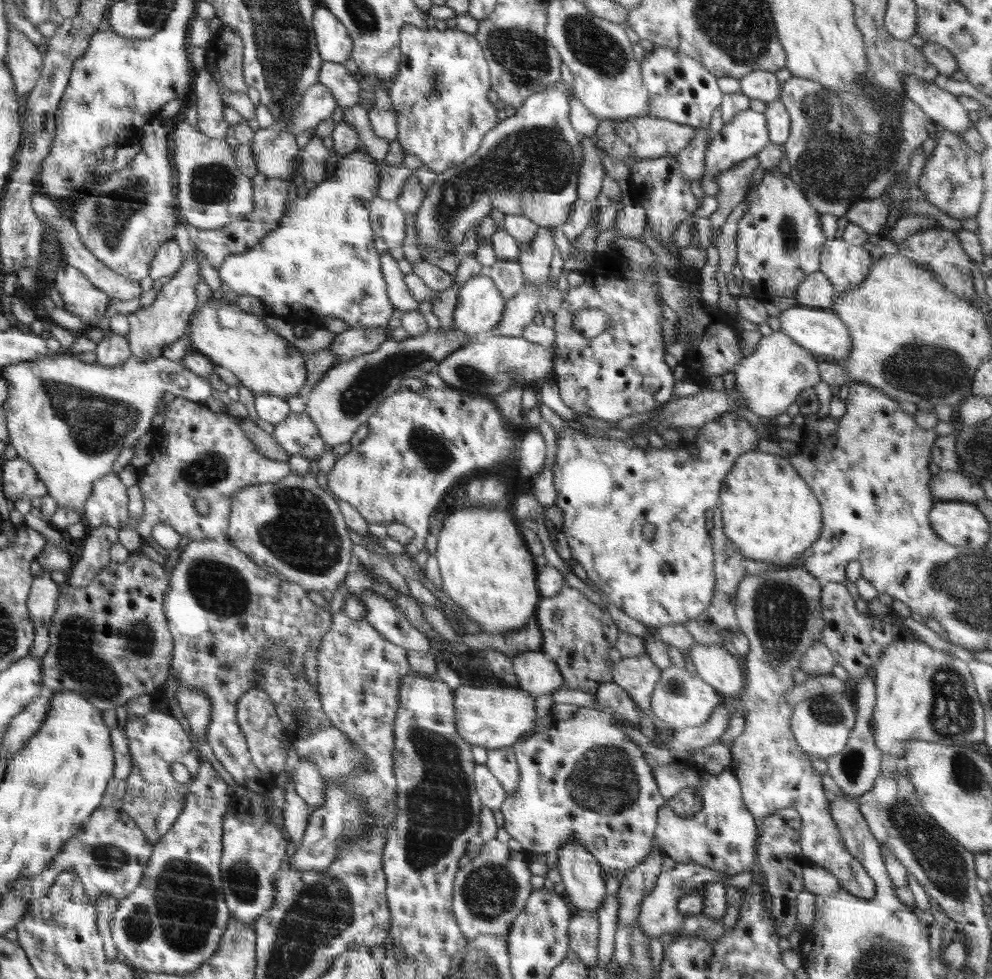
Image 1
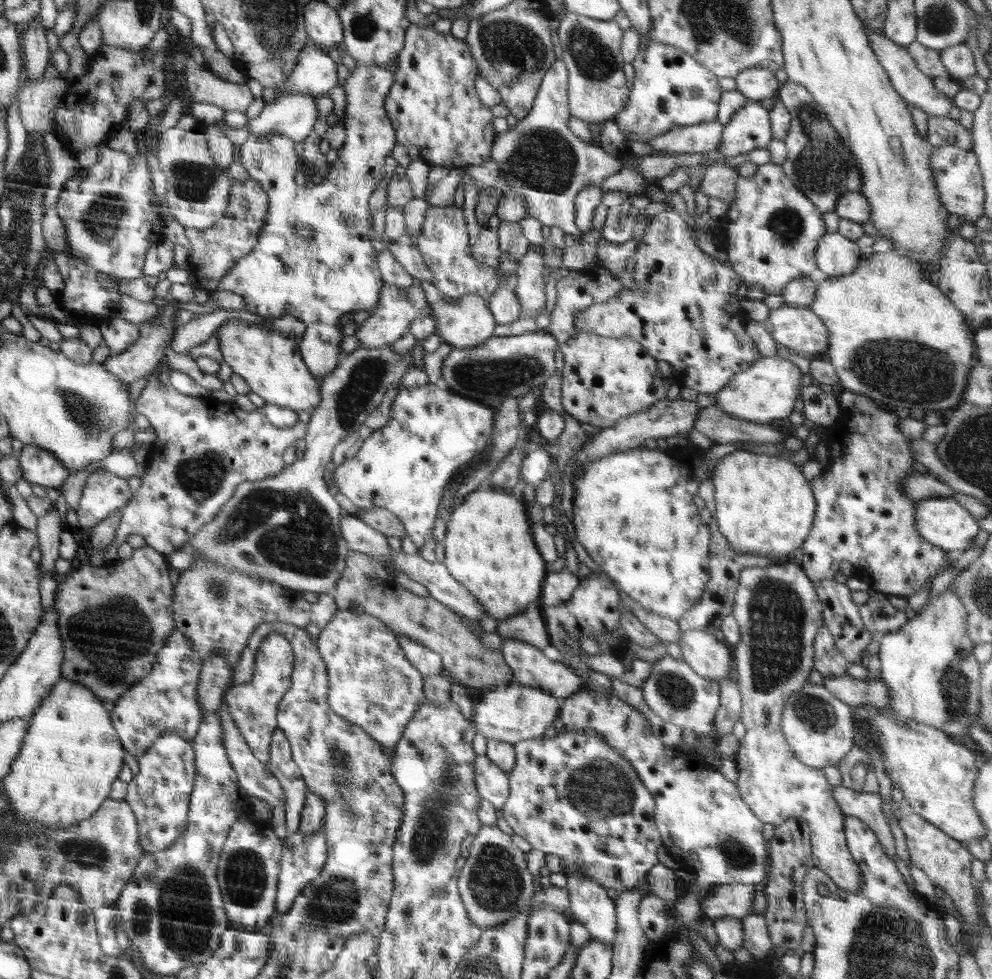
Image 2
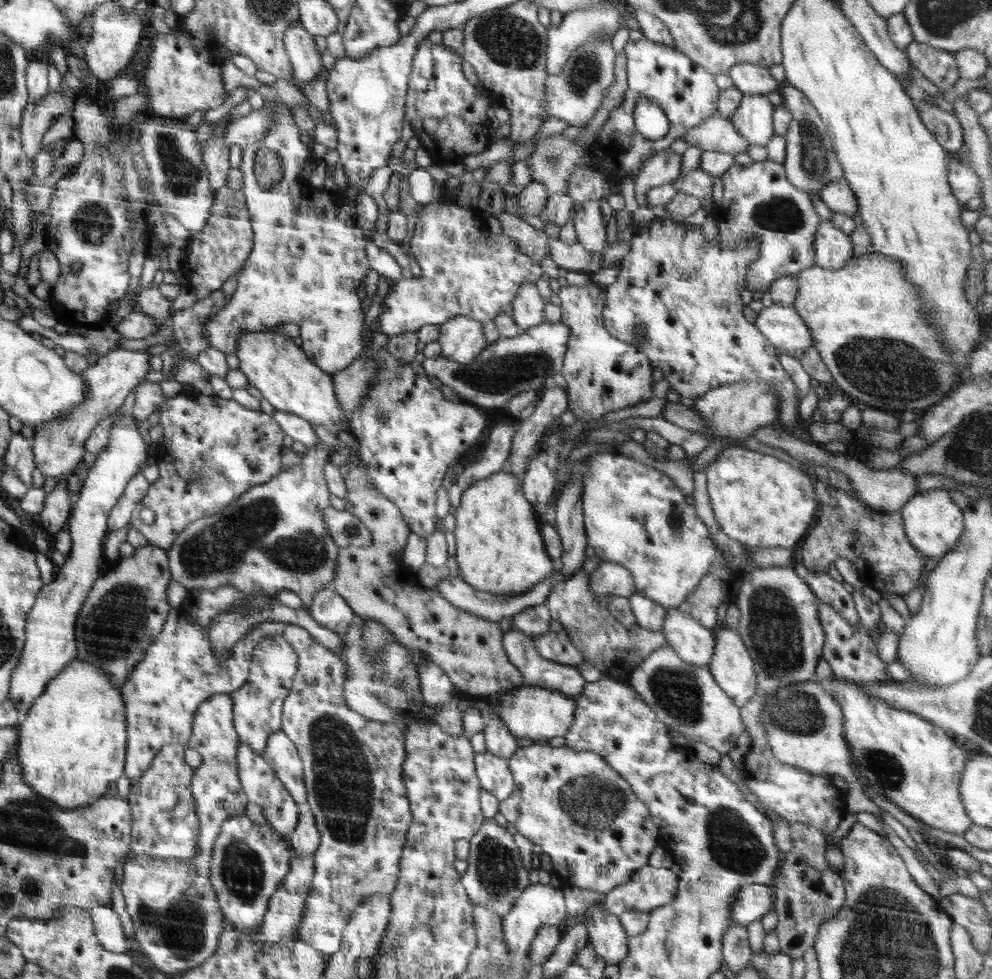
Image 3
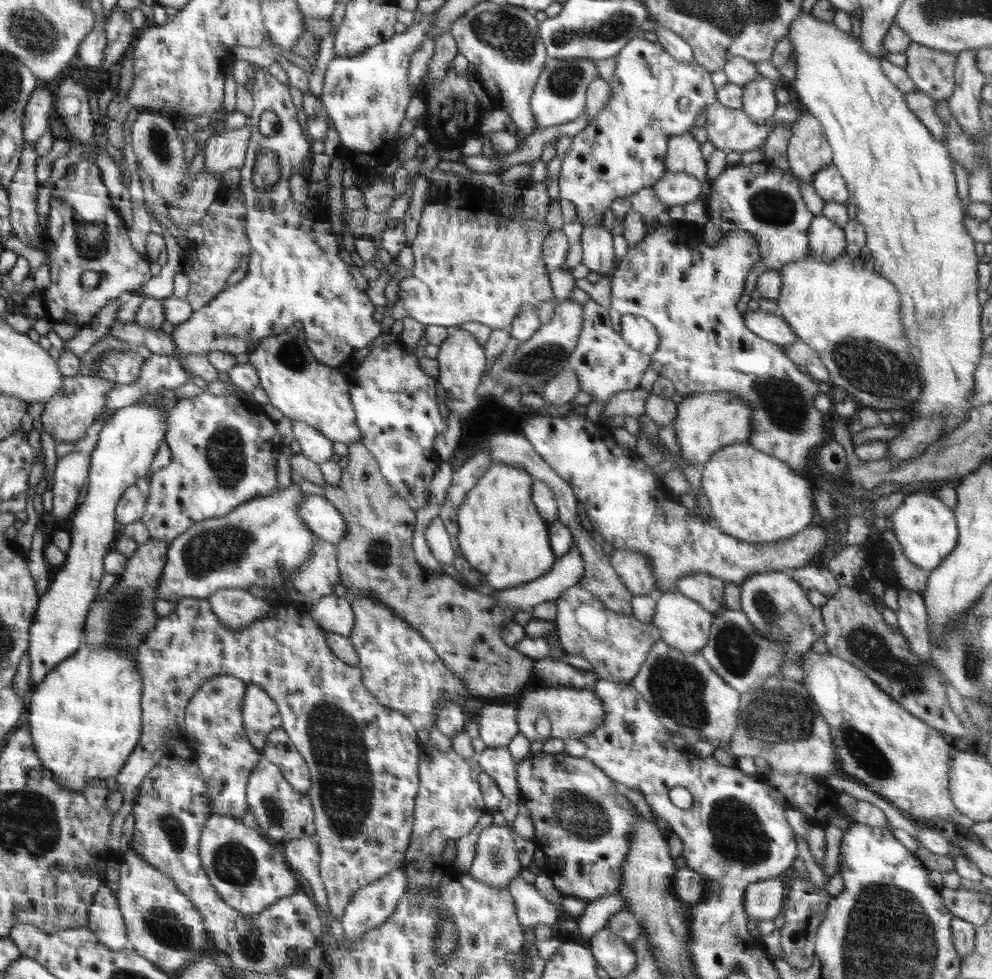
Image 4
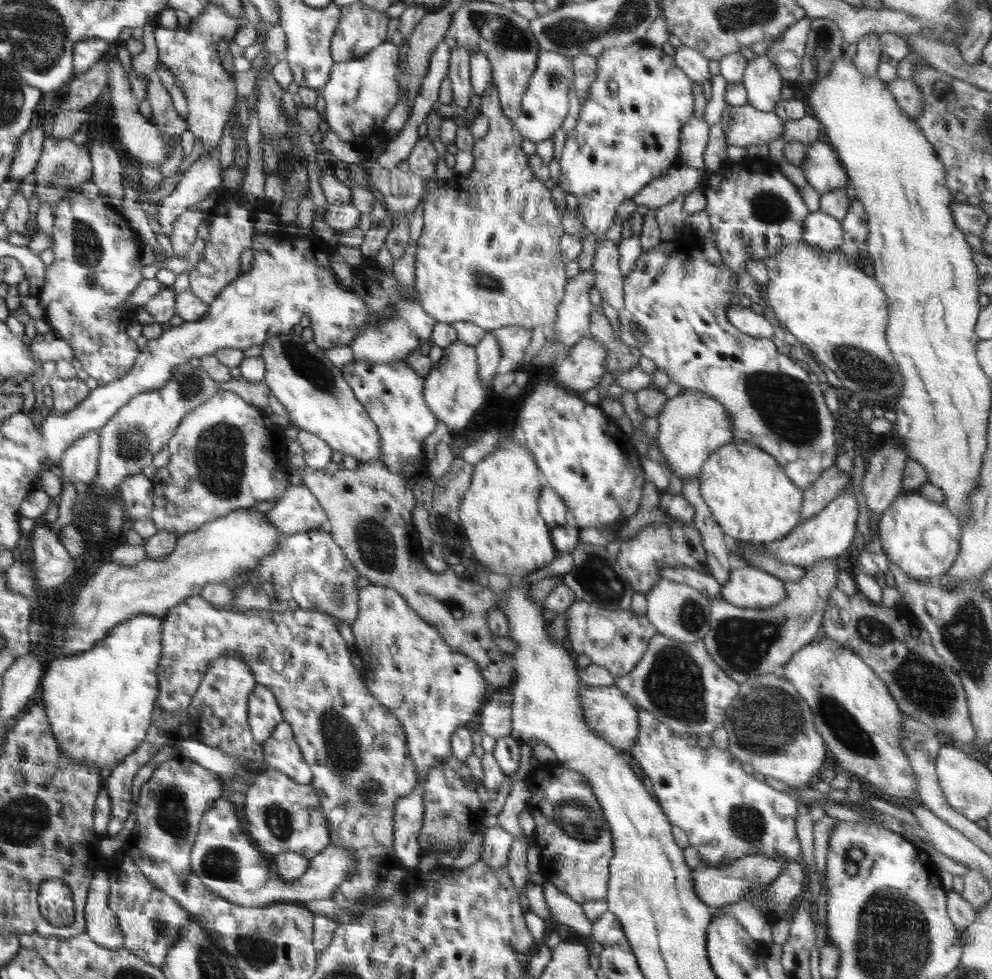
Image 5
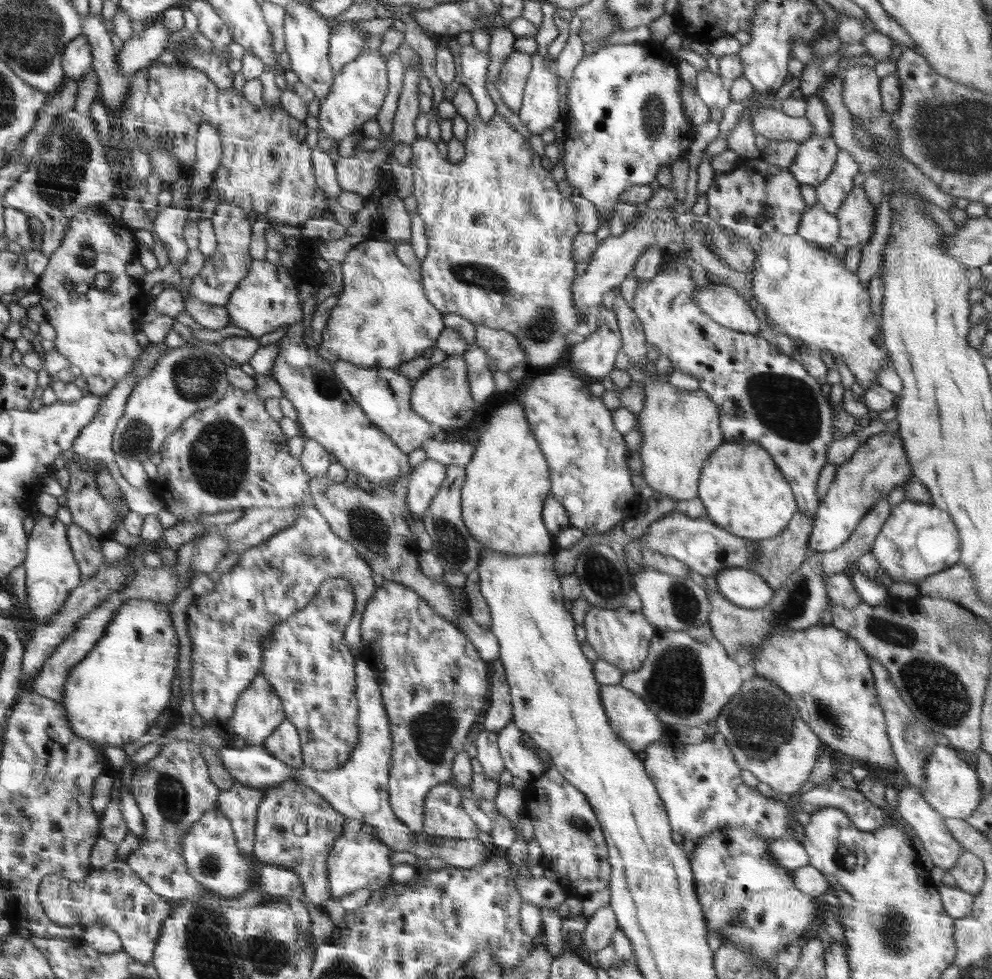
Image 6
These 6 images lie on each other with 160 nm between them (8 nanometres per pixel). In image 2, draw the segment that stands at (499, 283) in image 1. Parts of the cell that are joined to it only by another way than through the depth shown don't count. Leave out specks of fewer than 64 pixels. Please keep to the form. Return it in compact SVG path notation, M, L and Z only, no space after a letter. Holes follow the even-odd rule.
M500 278L498 290L489 299L488 308L497 325L516 324L521 318L518 296L514 290L513 281Z

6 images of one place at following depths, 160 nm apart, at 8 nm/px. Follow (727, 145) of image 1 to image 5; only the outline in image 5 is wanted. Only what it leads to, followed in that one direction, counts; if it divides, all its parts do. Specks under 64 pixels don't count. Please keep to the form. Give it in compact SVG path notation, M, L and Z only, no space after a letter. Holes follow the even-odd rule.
M766 54L747 61L742 84L747 92L747 104L762 112L772 112L780 98L784 78L774 60Z

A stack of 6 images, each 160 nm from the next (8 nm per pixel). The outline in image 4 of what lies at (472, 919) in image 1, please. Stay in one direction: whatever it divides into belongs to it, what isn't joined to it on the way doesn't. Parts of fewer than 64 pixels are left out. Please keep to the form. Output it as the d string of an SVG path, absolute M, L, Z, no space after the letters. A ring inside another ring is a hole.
M490 825L482 829L469 869L474 879L492 888L506 888L523 870L509 827Z

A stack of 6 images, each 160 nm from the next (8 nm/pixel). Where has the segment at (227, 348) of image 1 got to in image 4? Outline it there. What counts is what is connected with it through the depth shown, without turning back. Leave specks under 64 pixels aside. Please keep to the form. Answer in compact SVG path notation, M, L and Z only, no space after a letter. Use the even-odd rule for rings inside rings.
M289 328L285 333L268 336L249 353L249 363L256 369L259 386L270 399L270 404L290 419L301 420L317 428L331 441L361 442L361 430L355 423L350 401L349 384L339 368L322 364L314 358L305 342L303 332Z

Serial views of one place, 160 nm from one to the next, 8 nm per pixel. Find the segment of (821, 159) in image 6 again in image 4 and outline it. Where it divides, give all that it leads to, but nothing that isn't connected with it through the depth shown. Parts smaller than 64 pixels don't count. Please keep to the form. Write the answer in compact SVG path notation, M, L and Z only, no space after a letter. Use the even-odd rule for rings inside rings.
M827 164L821 168L811 182L817 195L824 202L839 202L846 205L849 202L849 192L844 177L840 171L833 165Z

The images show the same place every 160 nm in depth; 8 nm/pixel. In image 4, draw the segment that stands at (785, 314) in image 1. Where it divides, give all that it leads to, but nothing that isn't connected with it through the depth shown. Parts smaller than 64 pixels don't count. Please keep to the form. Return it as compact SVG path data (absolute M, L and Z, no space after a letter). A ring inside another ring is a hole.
M758 309L754 312L746 312L742 316L742 320L744 320L747 330L754 332L754 335L768 340L772 344L784 347L798 340L794 332L790 330L790 326L784 322L780 313L772 314Z

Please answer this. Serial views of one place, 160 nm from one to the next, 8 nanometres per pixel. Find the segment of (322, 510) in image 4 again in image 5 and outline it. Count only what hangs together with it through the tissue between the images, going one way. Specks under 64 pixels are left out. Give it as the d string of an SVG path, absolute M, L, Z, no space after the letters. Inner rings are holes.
M290 485L266 514L283 536L312 528L327 528L329 522L325 510L305 485Z

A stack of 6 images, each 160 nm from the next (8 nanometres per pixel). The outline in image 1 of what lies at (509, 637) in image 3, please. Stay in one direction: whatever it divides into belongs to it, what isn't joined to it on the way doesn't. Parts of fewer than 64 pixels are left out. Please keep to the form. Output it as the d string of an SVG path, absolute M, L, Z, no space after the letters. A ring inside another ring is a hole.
M542 651L518 653L512 657L520 689L534 696L550 694L565 687L557 664Z

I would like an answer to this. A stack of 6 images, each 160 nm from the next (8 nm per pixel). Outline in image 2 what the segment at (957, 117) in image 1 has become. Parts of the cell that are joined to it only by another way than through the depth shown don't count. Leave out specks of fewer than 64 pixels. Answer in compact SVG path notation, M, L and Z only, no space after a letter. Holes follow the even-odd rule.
M866 30L870 46L877 57L878 63L884 67L895 91L910 105L922 109L928 116L946 118L950 110L954 108L953 101L940 93L933 83L933 78L926 76L918 70L914 63L914 58L907 52L907 47L900 46L892 42L883 31Z

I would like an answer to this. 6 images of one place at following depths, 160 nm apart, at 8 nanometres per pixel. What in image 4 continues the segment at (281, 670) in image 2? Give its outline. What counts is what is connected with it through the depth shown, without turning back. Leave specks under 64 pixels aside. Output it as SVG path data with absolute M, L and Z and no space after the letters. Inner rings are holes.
M256 683L248 684L241 706L243 727L252 746L263 751L266 736L281 726L276 702Z

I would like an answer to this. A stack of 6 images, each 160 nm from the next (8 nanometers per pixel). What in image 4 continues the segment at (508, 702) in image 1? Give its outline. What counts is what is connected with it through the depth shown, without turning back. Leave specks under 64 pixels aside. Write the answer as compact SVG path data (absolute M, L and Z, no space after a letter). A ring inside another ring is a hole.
M540 687L520 693L516 708L519 734L531 742L545 743L552 738L562 738L565 742L580 739L605 723L605 704L590 688Z

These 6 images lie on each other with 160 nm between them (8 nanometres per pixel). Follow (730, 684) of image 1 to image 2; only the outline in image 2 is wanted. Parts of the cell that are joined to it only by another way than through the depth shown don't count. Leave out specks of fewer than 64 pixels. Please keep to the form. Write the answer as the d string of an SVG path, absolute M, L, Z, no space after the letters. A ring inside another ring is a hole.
M684 630L681 631L678 644L682 649L683 660L701 677L718 682L729 676L731 670L734 672L732 649L725 642L716 639L714 634L708 634L703 630Z

